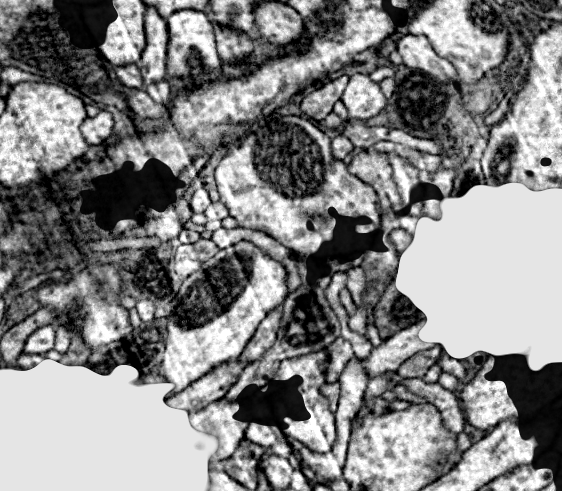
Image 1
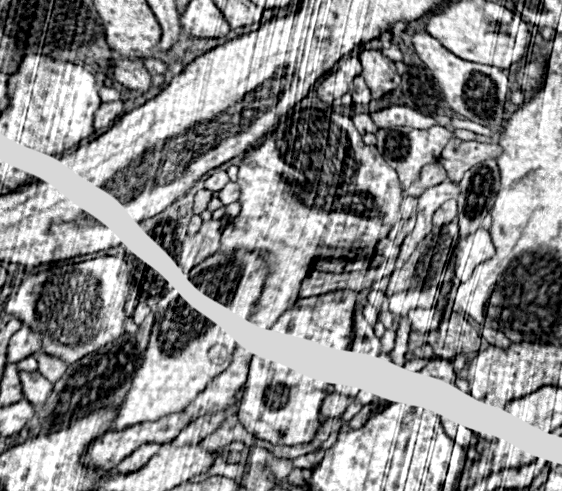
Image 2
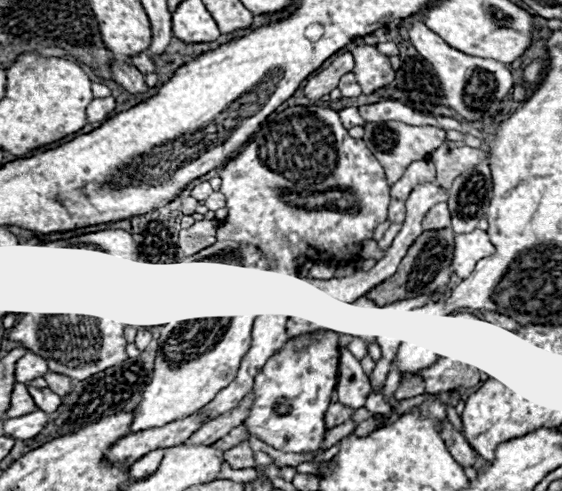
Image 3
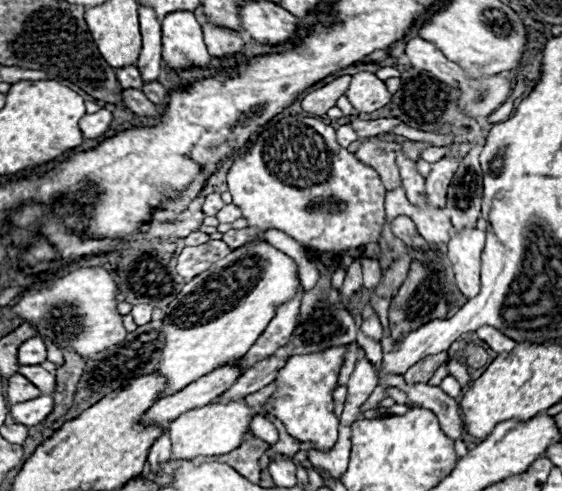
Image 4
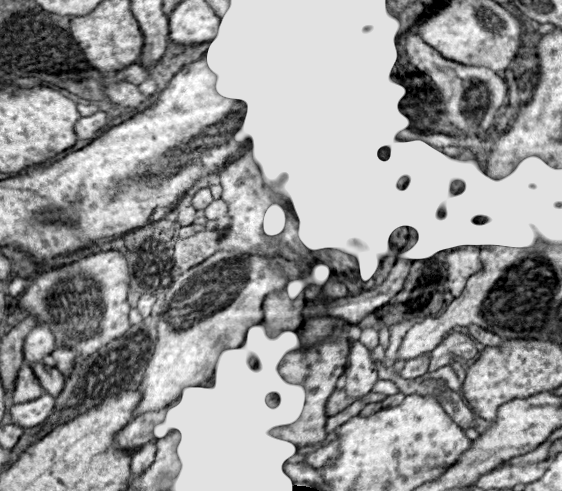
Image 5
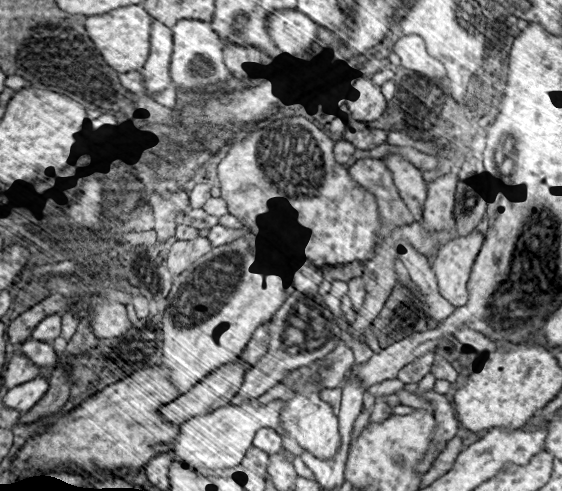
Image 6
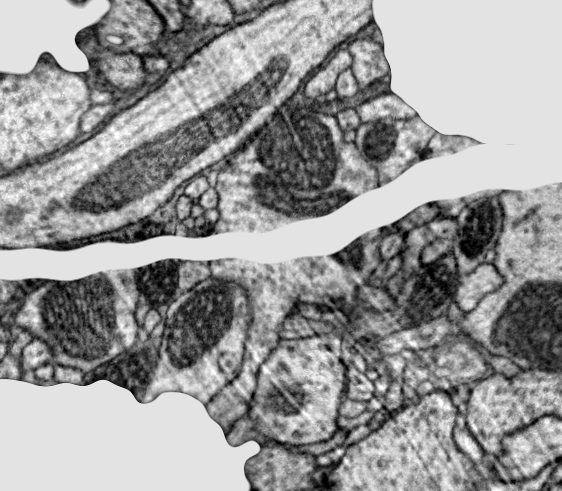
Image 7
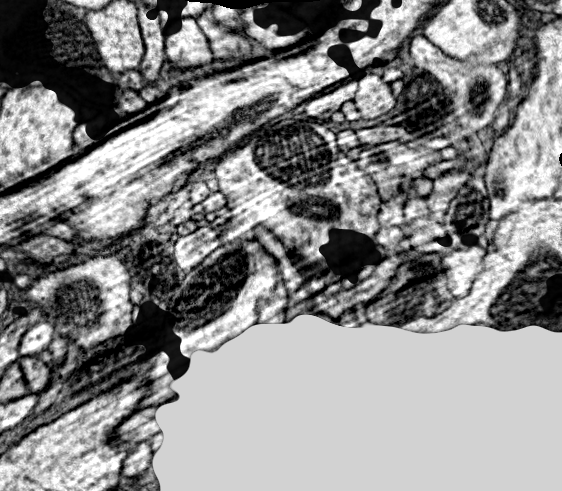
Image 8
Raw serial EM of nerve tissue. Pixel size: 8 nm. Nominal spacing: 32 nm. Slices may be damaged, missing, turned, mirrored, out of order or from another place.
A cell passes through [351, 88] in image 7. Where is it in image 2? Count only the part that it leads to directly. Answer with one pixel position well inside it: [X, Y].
[360, 93]

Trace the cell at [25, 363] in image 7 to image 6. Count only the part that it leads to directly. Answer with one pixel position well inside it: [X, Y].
[50, 328]

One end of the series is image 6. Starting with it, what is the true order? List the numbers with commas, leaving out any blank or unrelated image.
6, 1, 4, 8, 5, 3, 2, 7

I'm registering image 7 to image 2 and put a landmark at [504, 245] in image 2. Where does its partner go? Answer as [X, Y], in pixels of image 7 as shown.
[512, 275]

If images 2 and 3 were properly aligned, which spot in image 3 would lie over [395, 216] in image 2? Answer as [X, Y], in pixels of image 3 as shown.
[382, 214]

